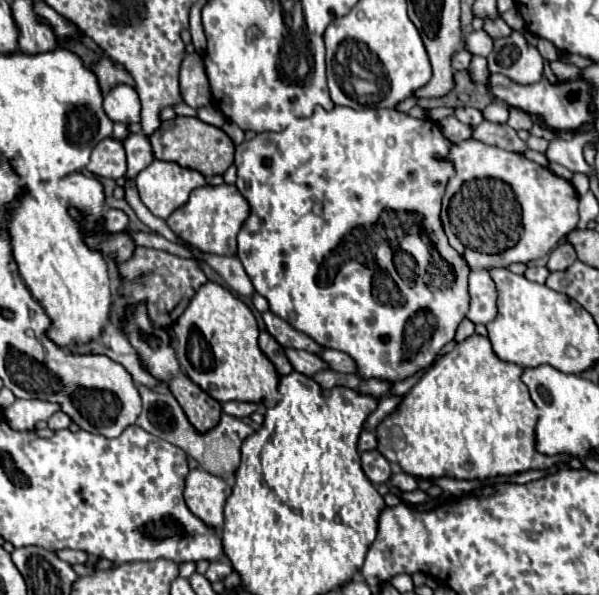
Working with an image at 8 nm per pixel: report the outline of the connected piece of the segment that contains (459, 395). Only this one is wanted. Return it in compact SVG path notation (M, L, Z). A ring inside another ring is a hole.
M470 336L458 342L456 348L442 358L412 386L392 414L388 414L378 430L378 450L406 474L416 478L462 478L484 480L494 476L510 476L526 470L546 470L568 458L550 458L538 454L534 448L534 426L538 421L538 408L534 406L529 391L520 380L522 368L518 364L502 362L486 336ZM396 426L406 438L406 446L396 452Z

